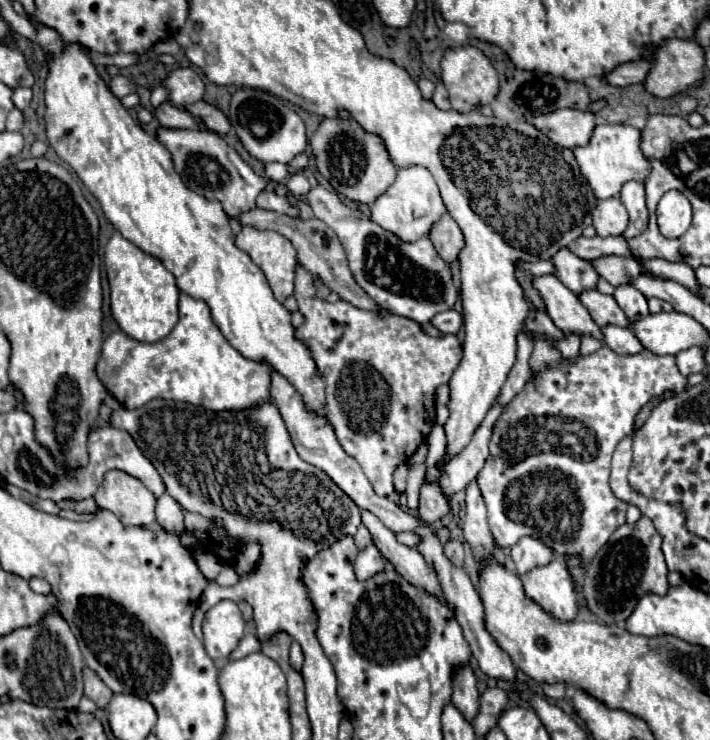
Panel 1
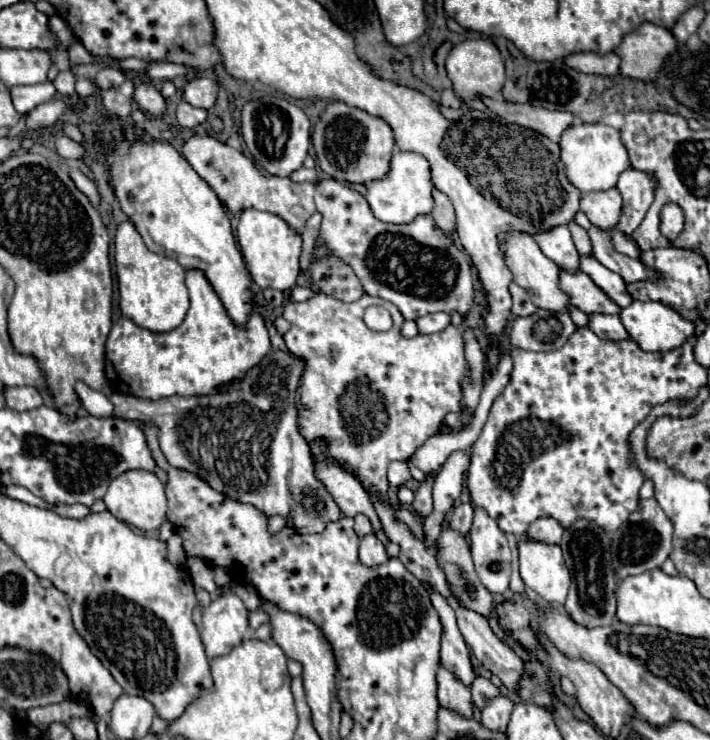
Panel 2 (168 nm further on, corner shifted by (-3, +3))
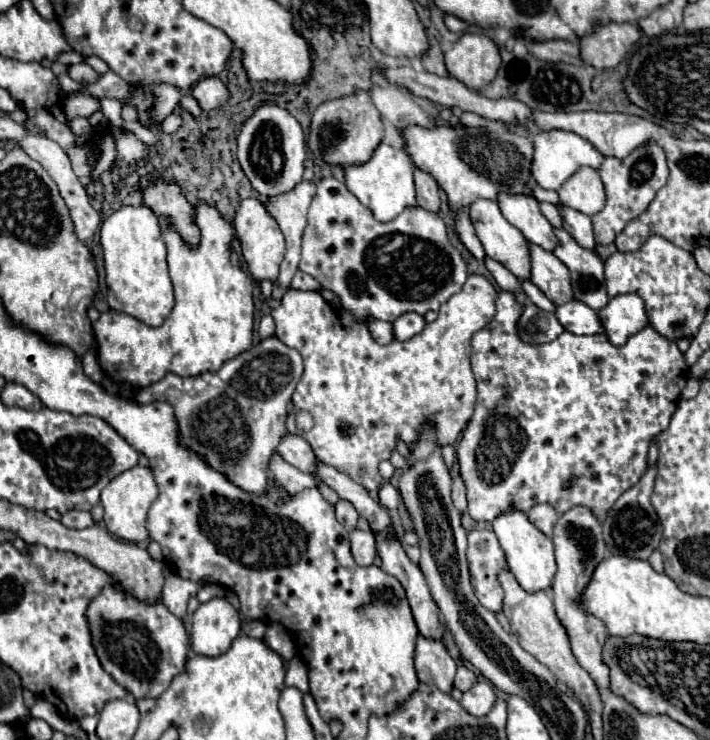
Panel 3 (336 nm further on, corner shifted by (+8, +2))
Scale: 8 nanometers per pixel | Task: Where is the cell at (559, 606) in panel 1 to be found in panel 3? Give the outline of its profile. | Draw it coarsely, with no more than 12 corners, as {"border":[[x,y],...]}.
{"border":[[525,512],[493,522],[507,566],[527,592],[549,590],[553,542]]}

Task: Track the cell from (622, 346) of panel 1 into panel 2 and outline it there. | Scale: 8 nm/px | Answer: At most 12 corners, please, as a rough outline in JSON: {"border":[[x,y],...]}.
{"border":[[592,313],[588,327],[602,339],[628,339],[618,315]]}

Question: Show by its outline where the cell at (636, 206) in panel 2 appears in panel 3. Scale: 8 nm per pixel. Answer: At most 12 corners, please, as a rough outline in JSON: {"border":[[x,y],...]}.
{"border":[[655,142],[605,158],[607,204],[593,216],[611,244],[647,210],[669,170]]}

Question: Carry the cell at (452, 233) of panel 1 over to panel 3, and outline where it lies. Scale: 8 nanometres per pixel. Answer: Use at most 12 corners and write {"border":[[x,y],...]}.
{"border":[[415,170],[417,206],[439,212],[439,186]]}

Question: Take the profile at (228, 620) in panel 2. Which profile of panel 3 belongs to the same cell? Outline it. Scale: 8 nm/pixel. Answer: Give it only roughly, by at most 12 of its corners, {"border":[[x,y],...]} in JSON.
{"border":[[225,598],[199,604],[191,648],[201,656],[229,650],[241,632]]}

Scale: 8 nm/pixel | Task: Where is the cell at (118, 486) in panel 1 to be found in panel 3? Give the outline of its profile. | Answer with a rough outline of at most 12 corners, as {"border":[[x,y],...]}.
{"border":[[145,466],[101,490],[105,526],[117,538],[149,538],[147,512],[159,492]]}

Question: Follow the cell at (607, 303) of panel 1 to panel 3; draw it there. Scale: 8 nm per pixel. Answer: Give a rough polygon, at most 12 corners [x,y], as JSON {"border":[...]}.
{"border":[[531,248],[531,282],[561,306],[571,302],[569,268]]}

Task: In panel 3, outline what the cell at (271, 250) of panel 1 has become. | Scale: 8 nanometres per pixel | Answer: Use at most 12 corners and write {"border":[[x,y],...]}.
{"border":[[259,200],[233,218],[249,274],[275,282],[285,240]]}

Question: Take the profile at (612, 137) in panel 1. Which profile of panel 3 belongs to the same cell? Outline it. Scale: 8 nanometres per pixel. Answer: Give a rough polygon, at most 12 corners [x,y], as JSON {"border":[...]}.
{"border":[[569,130],[531,136],[533,178],[559,190],[605,156]]}

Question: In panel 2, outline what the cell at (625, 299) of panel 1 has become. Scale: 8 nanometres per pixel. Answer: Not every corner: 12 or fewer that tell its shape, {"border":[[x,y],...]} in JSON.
{"border":[[580,255],[580,271],[620,307],[632,297],[618,273],[592,255]]}

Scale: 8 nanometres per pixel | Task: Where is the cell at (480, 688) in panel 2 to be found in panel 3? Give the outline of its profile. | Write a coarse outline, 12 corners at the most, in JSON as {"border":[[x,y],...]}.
{"border":[[459,666],[453,686],[461,692],[477,684],[477,676],[469,668]]}

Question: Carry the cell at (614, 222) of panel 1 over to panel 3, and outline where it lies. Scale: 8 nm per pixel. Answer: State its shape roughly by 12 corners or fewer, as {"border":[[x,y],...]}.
{"border":[[579,170],[557,192],[561,202],[595,216],[605,190],[595,170]]}

